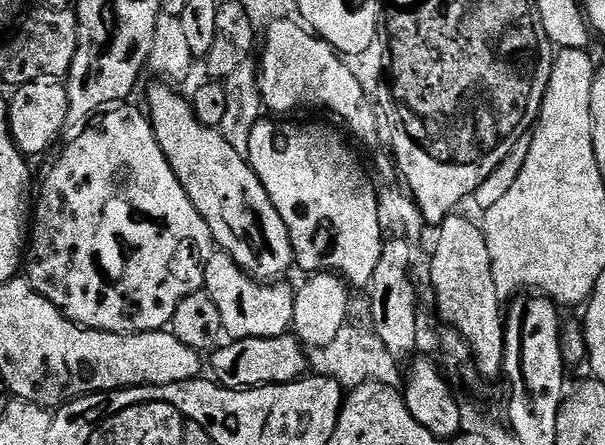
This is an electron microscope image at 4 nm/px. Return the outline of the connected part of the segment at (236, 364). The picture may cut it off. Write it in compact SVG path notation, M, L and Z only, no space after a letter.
M293 334L275 338L243 338L222 343L208 357L207 368L213 371L212 379L223 388L264 388L266 384L289 384L302 379L307 372L307 352Z

